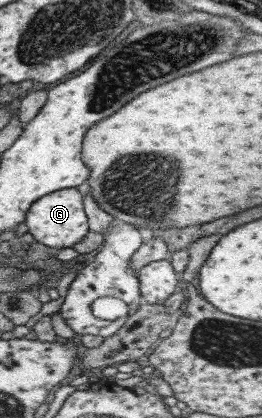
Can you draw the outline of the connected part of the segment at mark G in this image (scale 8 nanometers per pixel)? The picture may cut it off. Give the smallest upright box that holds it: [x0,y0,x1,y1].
[23,187,88,249]

